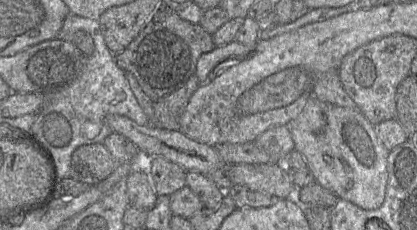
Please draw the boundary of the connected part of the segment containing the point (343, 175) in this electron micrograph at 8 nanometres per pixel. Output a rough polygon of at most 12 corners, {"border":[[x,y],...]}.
{"border":[[312,96],[289,128],[315,182],[382,205],[389,151],[357,107]]}

